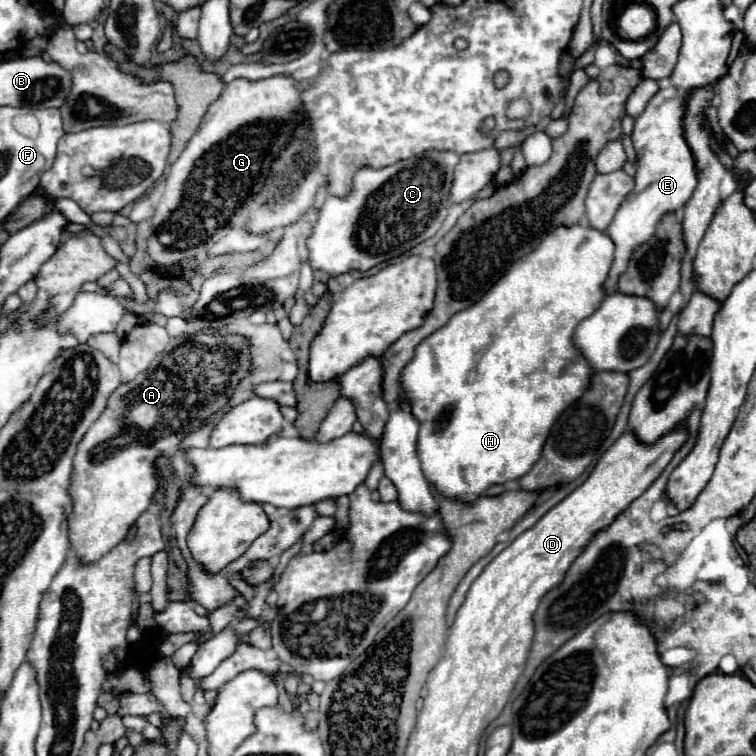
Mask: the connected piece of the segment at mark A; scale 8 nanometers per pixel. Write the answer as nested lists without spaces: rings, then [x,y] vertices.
[[[181,336],[169,342],[169,346],[151,362],[147,372],[141,372],[133,382],[121,384],[109,396],[103,414],[85,432],[85,436],[77,444],[77,452],[73,458],[69,484],[73,508],[67,518],[67,530],[71,552],[79,558],[81,564],[95,564],[127,536],[133,522],[149,508],[151,498],[157,490],[155,460],[159,458],[159,454],[173,458],[179,450],[179,442],[189,432],[199,428],[205,418],[213,416],[219,408],[227,404],[239,380],[247,376],[249,366],[249,344],[241,336]]]

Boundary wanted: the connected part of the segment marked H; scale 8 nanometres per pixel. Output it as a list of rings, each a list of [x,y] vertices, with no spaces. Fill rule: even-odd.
[[[561,226],[561,230],[553,230],[553,234],[549,234],[549,238],[545,238],[545,242],[541,242],[541,246],[537,246],[537,250],[533,250],[533,254],[529,254],[529,258],[521,258],[521,262],[517,262],[517,266],[513,266],[513,270],[509,270],[509,274],[505,274],[505,278],[501,278],[501,282],[495,282],[493,290],[489,290],[489,294],[485,294],[485,298],[481,298],[481,302],[473,304],[467,310],[457,312],[441,330],[433,332],[429,338],[425,338],[415,348],[411,362],[401,372],[399,388],[401,388],[401,398],[411,406],[411,414],[417,418],[417,422],[421,426],[419,438],[417,438],[417,454],[421,460],[423,474],[435,486],[435,490],[439,494],[453,498],[457,502],[475,502],[479,496],[485,494],[485,490],[489,486],[505,484],[509,480],[521,478],[537,462],[537,458],[541,456],[545,438],[549,436],[549,430],[553,428],[553,422],[557,420],[561,410],[565,410],[565,406],[569,406],[569,402],[575,402],[585,392],[585,386],[589,386],[589,378],[593,372],[589,370],[589,362],[585,362],[585,358],[581,358],[581,354],[577,354],[577,348],[571,342],[573,326],[577,326],[577,322],[581,322],[581,318],[587,318],[589,314],[593,314],[593,310],[597,310],[597,302],[601,302],[605,298],[603,282],[609,274],[609,266],[613,262],[613,252],[615,252],[613,240],[605,232],[599,232],[593,228],[583,228],[583,226],[573,226],[573,228],[565,230],[565,226]]]

